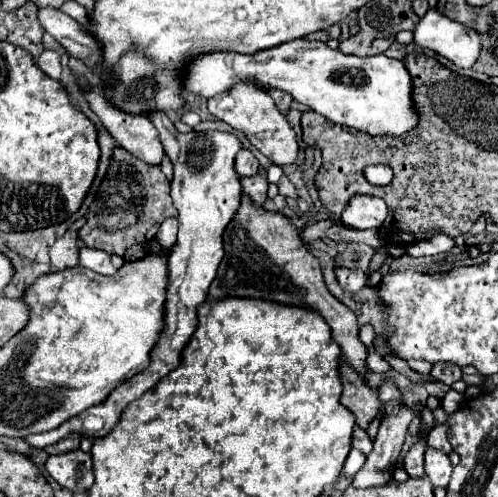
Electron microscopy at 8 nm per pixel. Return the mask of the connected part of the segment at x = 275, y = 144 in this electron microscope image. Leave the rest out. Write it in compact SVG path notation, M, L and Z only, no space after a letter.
M238 83L230 91L222 95L214 95L208 99L208 111L222 119L224 123L232 125L234 129L246 133L248 141L266 155L274 165L292 165L298 159L298 141L296 133L286 121L286 117L276 109L272 97L266 93L266 89L254 85L254 83Z

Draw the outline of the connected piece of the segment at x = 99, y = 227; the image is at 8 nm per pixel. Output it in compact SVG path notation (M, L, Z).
M114 147L112 159L102 179L94 201L88 207L86 223L78 231L78 239L86 247L102 249L114 255L124 255L124 251L134 243L146 243L146 235L152 227L160 225L166 217L176 215L170 199L170 183L160 167L150 167L142 163L124 147Z

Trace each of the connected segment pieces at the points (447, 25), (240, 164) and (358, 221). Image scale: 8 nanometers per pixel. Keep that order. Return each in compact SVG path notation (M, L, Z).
M430 9L414 29L414 43L448 57L458 67L472 67L480 55L480 37L474 29Z
M248 149L238 151L238 155L236 155L236 171L238 171L240 177L258 173L258 159Z
M356 195L350 199L348 207L342 213L342 223L356 229L372 229L380 227L388 215L388 207L378 197Z

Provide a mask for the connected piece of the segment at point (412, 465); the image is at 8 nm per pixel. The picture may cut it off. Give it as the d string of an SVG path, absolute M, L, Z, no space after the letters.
M418 441L412 445L412 449L404 455L402 463L404 463L404 471L410 477L420 477L424 475L424 451L426 451L426 443Z

